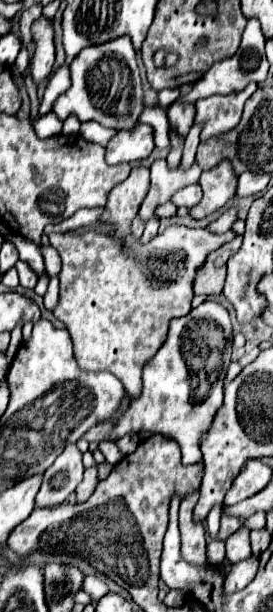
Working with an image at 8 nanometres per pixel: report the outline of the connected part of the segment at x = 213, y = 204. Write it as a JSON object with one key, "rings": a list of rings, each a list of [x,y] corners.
{"rings":[[[222,159],[222,163],[218,163],[216,167],[212,167],[210,171],[204,171],[198,183],[204,191],[204,197],[198,205],[188,209],[188,215],[192,219],[204,219],[210,213],[218,211],[220,207],[224,207],[236,195],[238,175],[234,175],[234,169],[230,167],[230,163]]]}

